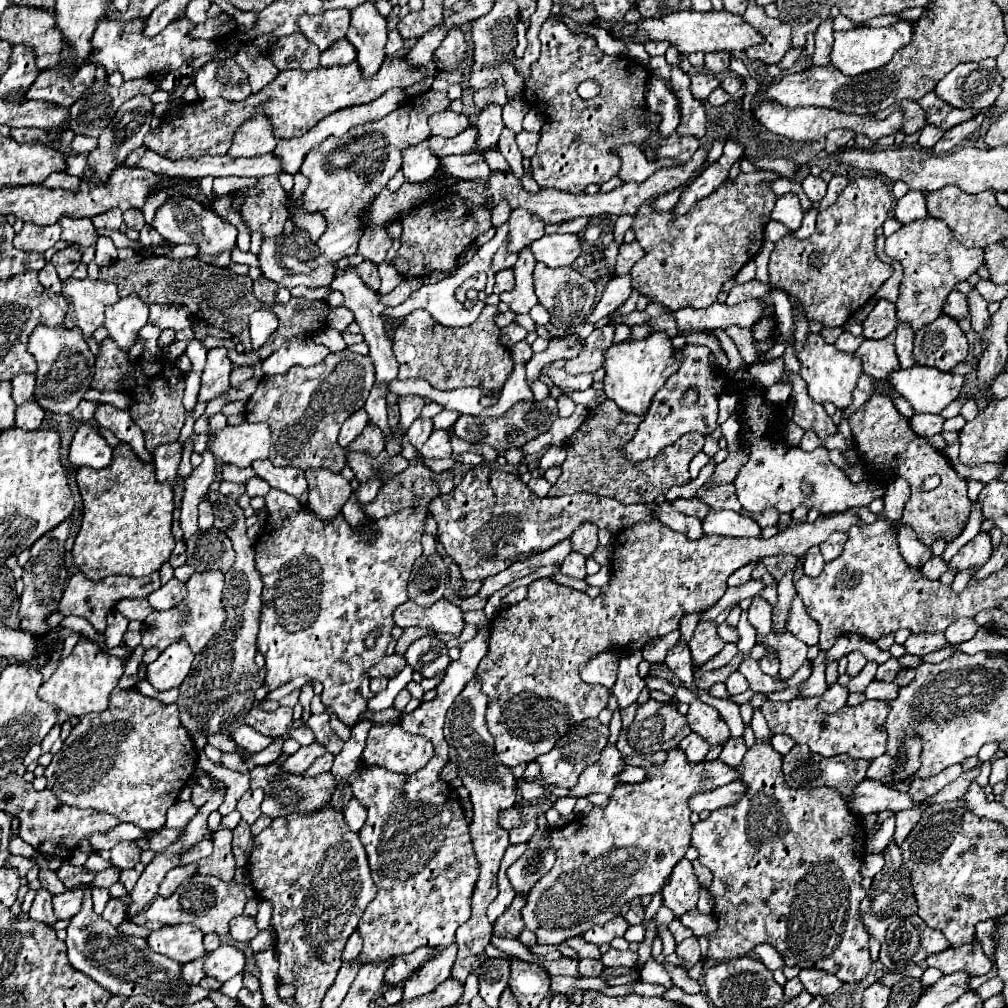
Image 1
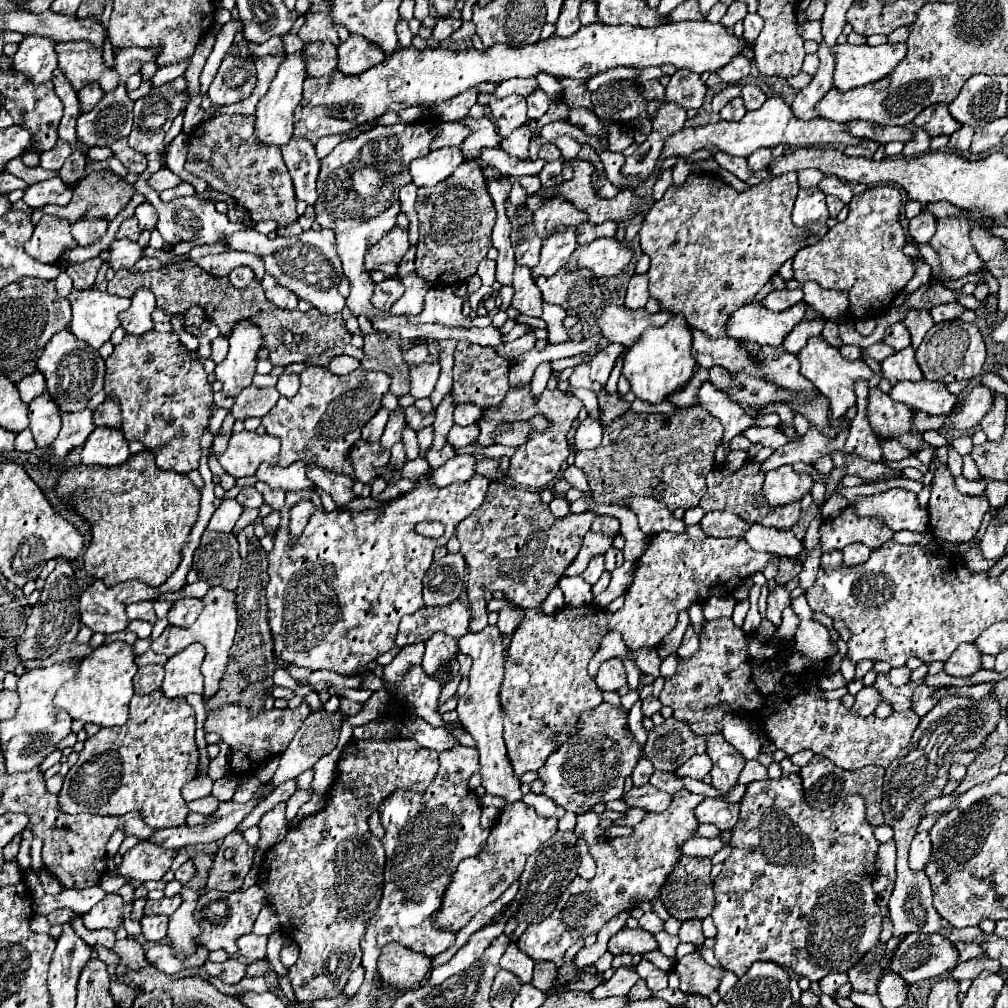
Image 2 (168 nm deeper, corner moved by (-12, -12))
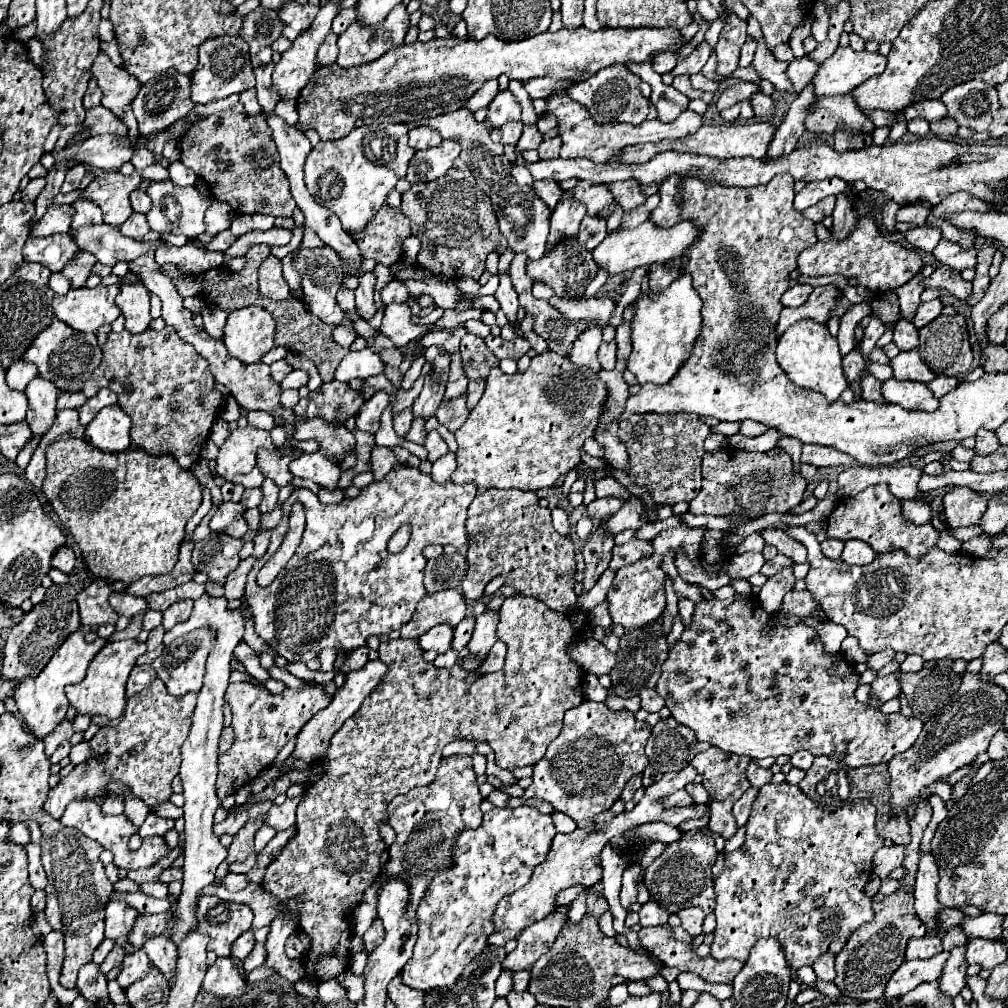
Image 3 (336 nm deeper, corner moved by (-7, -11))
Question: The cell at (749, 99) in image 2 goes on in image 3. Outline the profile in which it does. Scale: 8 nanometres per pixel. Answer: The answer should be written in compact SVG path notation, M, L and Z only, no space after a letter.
M762 93L752 95L752 97L750 97L750 103L752 103L752 109L754 109L754 113L756 113L758 117L766 117L766 115L774 109L772 99L766 97L766 95L762 95Z

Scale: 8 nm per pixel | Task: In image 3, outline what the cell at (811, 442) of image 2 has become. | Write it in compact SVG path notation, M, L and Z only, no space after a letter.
M804 445L802 447L802 455L800 455L800 463L810 463L814 467L828 467L828 465L854 465L856 461L850 455L844 455L832 447L824 447L824 445Z

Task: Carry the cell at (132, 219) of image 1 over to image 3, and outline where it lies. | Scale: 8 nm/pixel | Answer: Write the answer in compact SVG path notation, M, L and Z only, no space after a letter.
M132 191L132 195L130 195L130 203L132 203L132 209L136 211L136 213L148 213L150 211L150 197L146 195L146 193L142 193L142 191Z

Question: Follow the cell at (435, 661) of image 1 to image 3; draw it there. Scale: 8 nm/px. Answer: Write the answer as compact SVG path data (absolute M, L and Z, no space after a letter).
M436 625L436 627L432 627L432 631L424 633L418 639L418 645L422 649L432 649L436 653L446 653L452 647L452 637L454 637L454 629L450 629L448 625Z

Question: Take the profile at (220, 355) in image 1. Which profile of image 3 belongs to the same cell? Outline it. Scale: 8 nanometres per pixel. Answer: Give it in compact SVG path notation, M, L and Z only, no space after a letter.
M242 307L228 315L224 329L224 345L228 349L228 357L240 359L242 363L260 363L262 357L274 347L272 339L274 339L274 319L272 315L268 315L268 311L260 307Z

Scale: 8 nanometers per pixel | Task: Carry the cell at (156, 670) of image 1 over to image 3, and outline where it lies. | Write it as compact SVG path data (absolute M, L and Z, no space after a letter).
M196 629L174 639L174 643L164 647L162 655L152 663L152 667L156 669L156 675L164 681L170 695L184 695L188 691L200 691L202 677L204 677L204 663L206 663L208 653L214 647L214 639L216 639L214 631Z

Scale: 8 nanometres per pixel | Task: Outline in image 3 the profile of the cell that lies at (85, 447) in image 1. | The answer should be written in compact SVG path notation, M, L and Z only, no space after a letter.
M118 407L102 409L86 427L86 443L104 453L122 453L130 447L130 417Z

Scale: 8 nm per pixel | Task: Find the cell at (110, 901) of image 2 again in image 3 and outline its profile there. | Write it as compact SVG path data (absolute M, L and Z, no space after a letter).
M110 901L106 907L106 917L104 917L104 925L106 925L106 937L118 941L124 939L128 935L128 931L132 929L132 923L138 915L138 911L126 903L120 901Z

